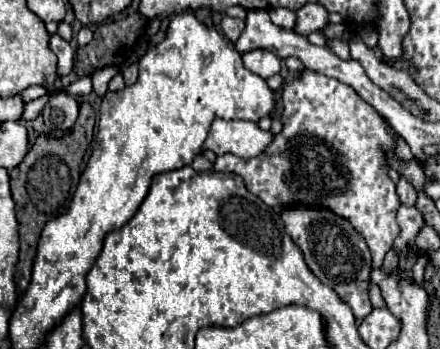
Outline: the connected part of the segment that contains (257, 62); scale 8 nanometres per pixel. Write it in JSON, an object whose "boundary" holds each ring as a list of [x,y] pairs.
{"boundary":[[[252,50],[242,54],[244,66],[260,78],[270,78],[280,72],[280,58],[270,50]]]}

